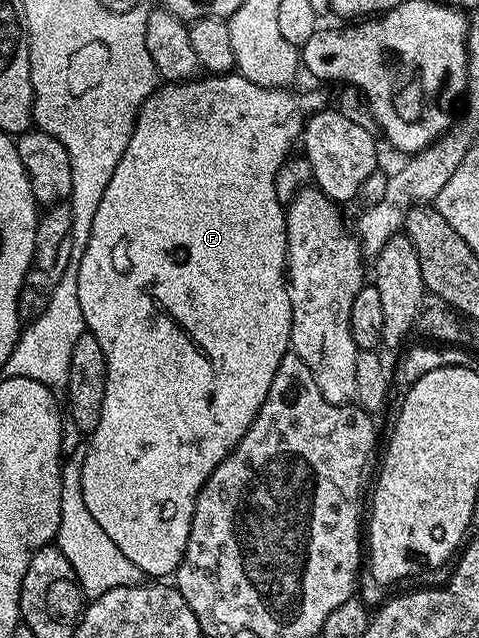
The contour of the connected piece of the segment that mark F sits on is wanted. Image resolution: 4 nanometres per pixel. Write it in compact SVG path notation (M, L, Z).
M237 71L229 73L216 73L214 75L199 75L189 81L172 81L163 83L156 88L155 92L147 98L147 101L139 109L139 117L135 120L133 135L129 139L129 147L125 147L125 155L121 155L121 163L113 171L113 179L109 179L109 187L105 187L105 195L101 195L101 207L97 207L97 215L93 215L93 227L91 238L85 247L85 255L81 255L81 263L75 269L77 275L77 299L81 299L81 311L85 315L87 324L86 332L91 333L97 343L101 343L101 351L105 351L107 360L107 386L105 387L105 403L101 407L101 423L97 423L94 433L90 434L89 444L86 446L87 457L84 459L83 470L80 475L81 495L85 499L85 507L89 507L89 515L97 519L101 531L117 543L117 548L123 552L125 559L139 568L140 574L149 576L151 579L167 579L179 568L181 559L185 555L185 547L189 543L189 527L193 523L193 511L197 503L197 495L201 487L213 475L215 468L222 463L229 454L237 447L237 443L249 431L253 419L259 413L261 403L265 403L265 395L269 395L269 387L273 384L273 375L277 375L277 366L281 359L291 349L291 300L289 299L289 278L285 272L287 267L287 214L284 202L279 202L279 189L275 186L275 180L279 177L279 168L283 160L291 153L291 148L296 148L300 140L304 125L307 124L308 116L320 112L324 108L323 93L315 89L302 97L299 93L291 93L290 88L266 89L257 83L249 83Z

